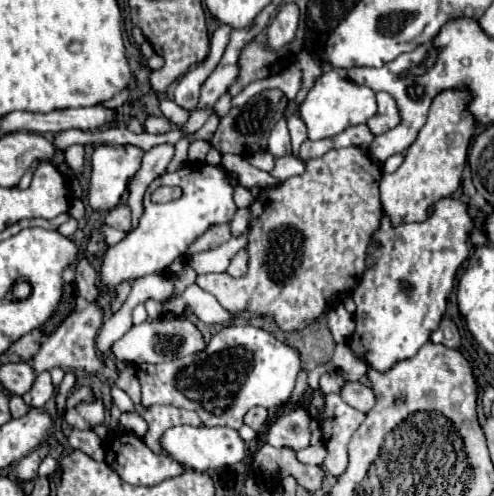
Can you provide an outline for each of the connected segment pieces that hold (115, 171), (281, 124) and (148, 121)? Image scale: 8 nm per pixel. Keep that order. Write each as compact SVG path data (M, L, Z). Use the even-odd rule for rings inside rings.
M99 144L91 158L89 204L95 210L111 210L119 204L129 180L143 160L139 146Z
M285 116L275 124L275 128L273 128L271 136L269 136L269 146L267 146L267 150L269 150L275 158L291 154L291 138L289 138L287 118L285 118Z
M149 114L145 118L145 130L151 132L151 134L163 134L163 132L169 132L171 130L171 124L169 124L169 120L165 120L161 116Z

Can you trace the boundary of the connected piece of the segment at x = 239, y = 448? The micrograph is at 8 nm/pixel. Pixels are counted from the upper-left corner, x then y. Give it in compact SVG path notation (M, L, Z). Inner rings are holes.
M173 426L161 436L161 448L167 452L173 460L177 460L181 466L187 466L197 472L213 470L219 466L231 466L245 456L245 442L241 440L239 432L233 428L207 428L207 426Z

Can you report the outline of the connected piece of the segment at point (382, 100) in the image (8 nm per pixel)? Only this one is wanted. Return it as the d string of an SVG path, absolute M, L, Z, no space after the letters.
M377 92L377 104L379 104L377 114L367 120L367 126L369 126L373 136L385 134L387 130L395 128L401 122L401 114L399 114L397 102L395 102L395 98L391 98L391 94Z

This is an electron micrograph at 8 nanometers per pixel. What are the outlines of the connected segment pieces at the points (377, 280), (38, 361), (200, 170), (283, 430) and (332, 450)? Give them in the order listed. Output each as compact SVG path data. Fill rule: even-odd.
M443 198L435 202L429 210L427 220L423 222L411 222L411 224L399 224L393 226L387 216L381 218L379 230L373 234L371 246L367 250L367 270L363 278L359 280L359 286L353 292L353 300L357 304L355 312L355 324L357 330L351 336L351 350L355 356L365 360L369 366L373 366L379 372L389 370L395 362L411 358L417 354L417 350L429 340L431 332L439 326L447 296L453 290L455 284L455 272L469 256L469 232L473 228L473 220L467 214L467 204L455 198Z
M87 304L87 308L73 312L67 316L67 320L41 342L39 352L31 358L31 368L35 370L35 374L43 372L43 370L51 370L53 366L61 366L61 368L83 368L85 372L101 372L105 378L109 378L109 374L113 374L113 370L109 370L95 354L95 336L99 332L103 320L103 312L97 304Z
M189 162L189 166L179 168L173 174L163 174L157 180L153 180L145 192L143 206L145 210L137 228L127 232L127 236L121 242L105 250L99 276L107 294L115 294L115 288L125 280L133 282L147 274L165 270L171 262L175 262L175 258L183 256L187 248L203 232L209 230L209 226L229 222L237 210L233 202L233 184L225 182L225 170L221 166L193 164L193 162ZM159 186L181 186L183 196L167 204L153 204L149 196Z
M303 408L281 412L267 428L267 442L275 448L289 446L293 450L301 450L309 446L309 414Z
M323 394L323 400L325 404L317 418L327 448L323 466L331 476L339 478L347 468L347 444L361 424L361 412L343 402L339 394Z

